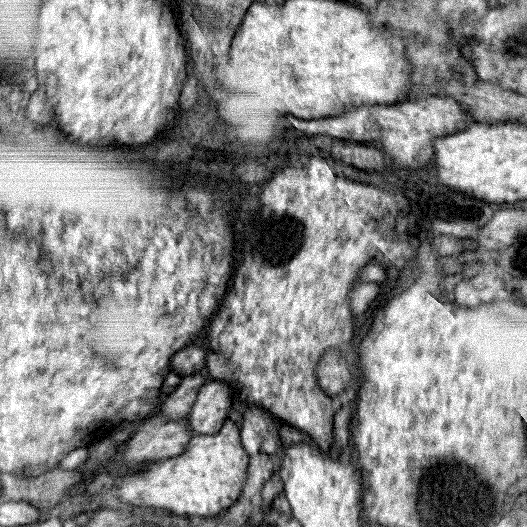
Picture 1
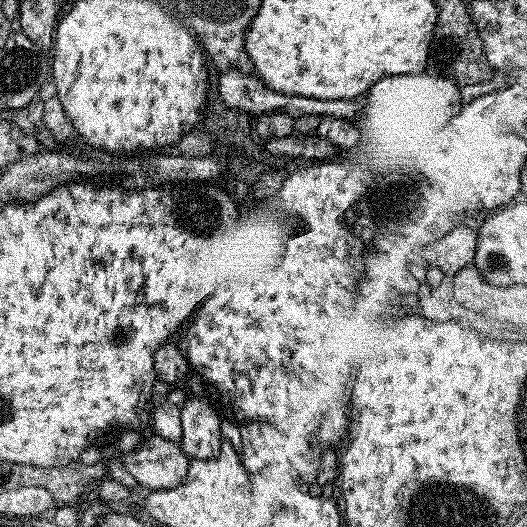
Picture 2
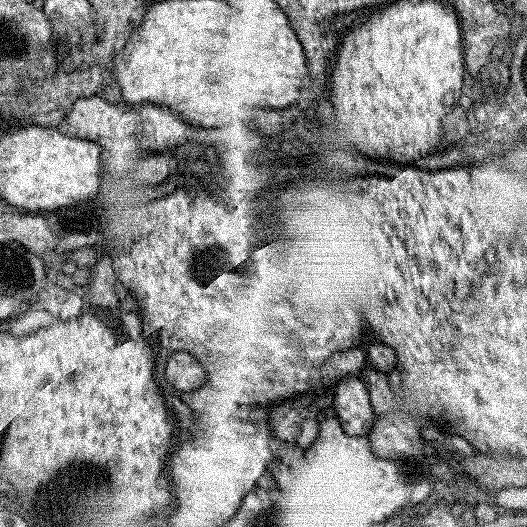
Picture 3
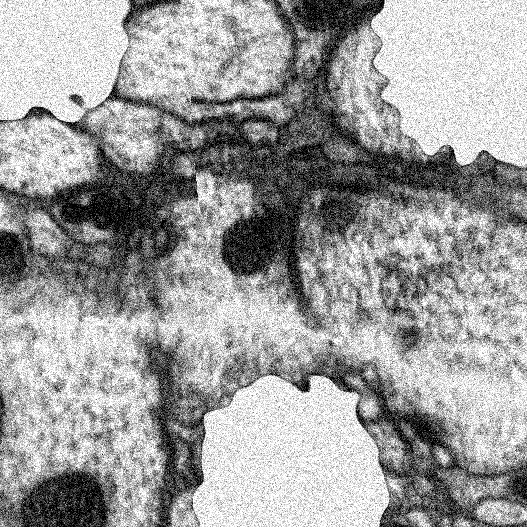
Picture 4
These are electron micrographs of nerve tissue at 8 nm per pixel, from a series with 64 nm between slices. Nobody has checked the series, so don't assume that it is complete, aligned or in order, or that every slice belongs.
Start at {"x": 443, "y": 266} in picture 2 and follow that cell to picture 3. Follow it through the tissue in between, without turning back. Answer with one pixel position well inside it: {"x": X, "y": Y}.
{"x": 32, "y": 230}

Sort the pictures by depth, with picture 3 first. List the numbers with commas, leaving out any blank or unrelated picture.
3, 1, 4, 2

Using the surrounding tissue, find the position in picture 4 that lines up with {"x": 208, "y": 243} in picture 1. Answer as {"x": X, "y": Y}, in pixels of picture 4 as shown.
{"x": 315, "y": 235}

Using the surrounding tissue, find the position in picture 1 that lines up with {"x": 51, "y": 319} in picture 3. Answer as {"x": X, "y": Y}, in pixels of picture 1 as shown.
{"x": 488, "y": 308}

